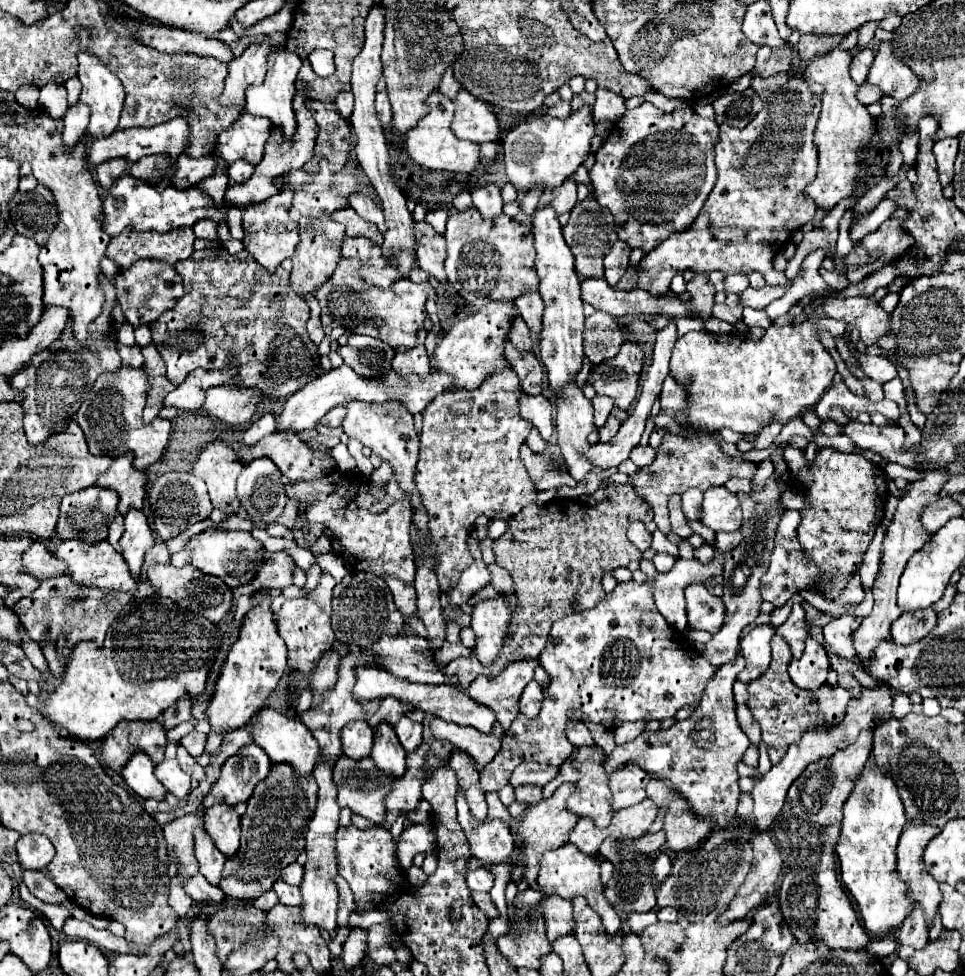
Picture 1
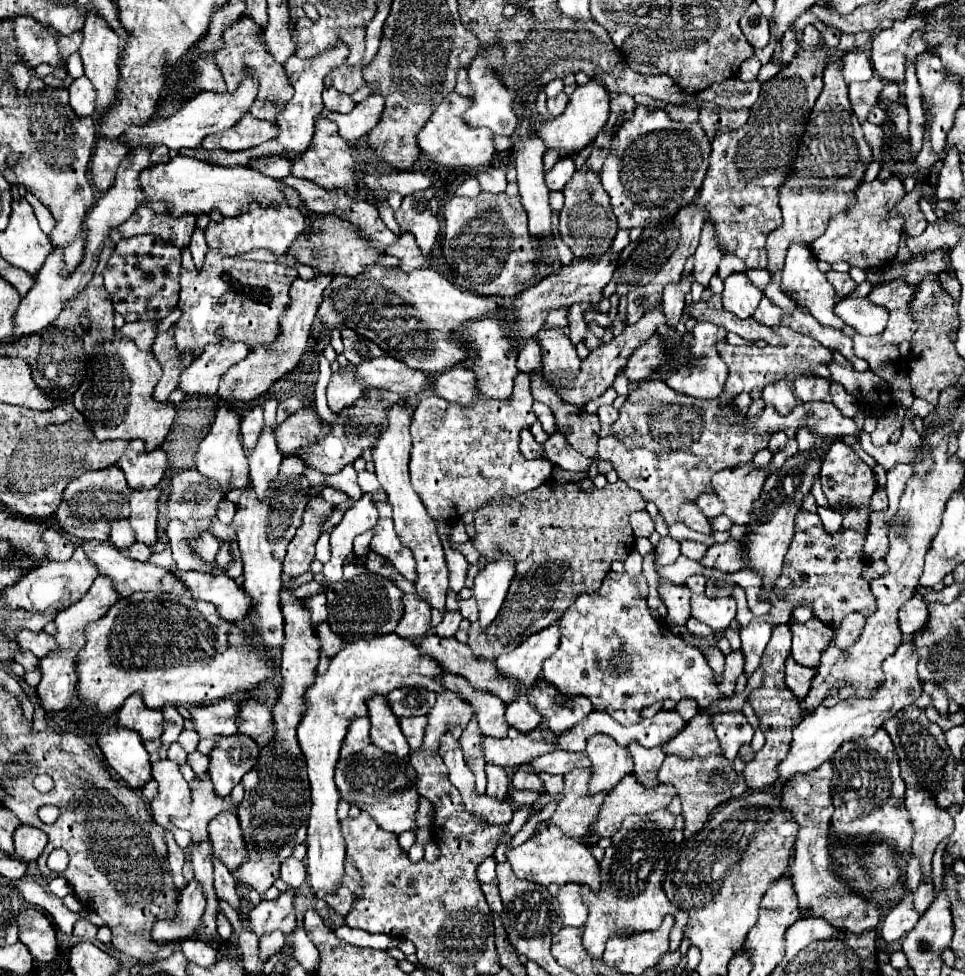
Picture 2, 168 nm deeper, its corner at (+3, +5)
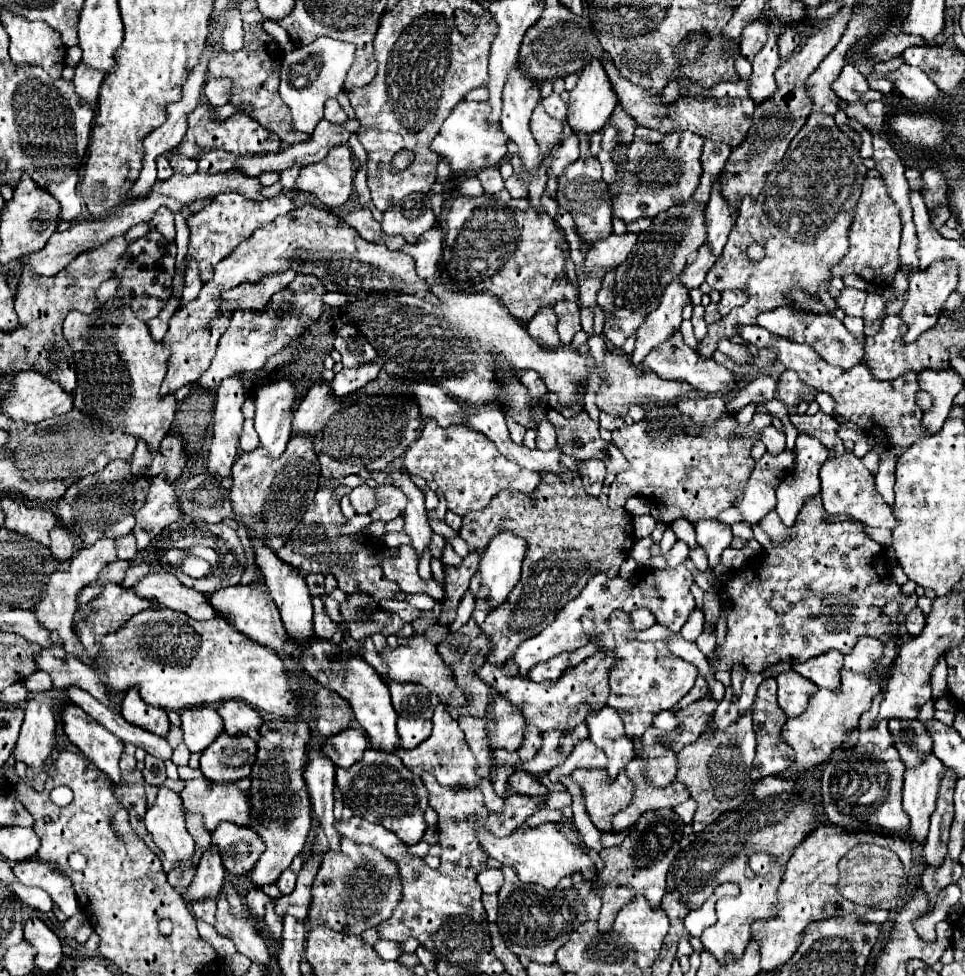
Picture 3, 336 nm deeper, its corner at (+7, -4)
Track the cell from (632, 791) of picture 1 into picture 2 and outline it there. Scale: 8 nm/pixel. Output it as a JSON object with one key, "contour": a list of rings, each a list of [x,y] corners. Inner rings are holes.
{"contour":[[[631,742],[627,746],[629,756],[633,758],[633,776],[637,778],[639,784],[645,788],[655,788],[657,786],[657,770],[665,760],[665,752],[661,748],[645,748],[639,742]]]}

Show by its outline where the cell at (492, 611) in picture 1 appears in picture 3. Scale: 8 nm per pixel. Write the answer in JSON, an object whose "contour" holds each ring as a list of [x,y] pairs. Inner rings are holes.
{"contour":[[[501,531],[489,541],[489,547],[483,553],[479,573],[483,577],[481,585],[489,587],[491,607],[501,605],[509,591],[521,577],[521,563],[525,559],[527,543],[511,531]]]}

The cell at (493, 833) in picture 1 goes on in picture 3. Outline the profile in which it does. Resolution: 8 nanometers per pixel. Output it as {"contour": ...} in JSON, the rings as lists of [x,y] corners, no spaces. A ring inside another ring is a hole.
{"contour":[[[439,703],[435,707],[435,713],[433,713],[433,733],[431,737],[417,745],[415,749],[409,749],[405,751],[403,747],[397,749],[395,753],[399,759],[403,759],[405,767],[409,767],[415,775],[421,775],[423,771],[435,775],[435,779],[441,783],[441,785],[461,785],[461,787],[467,787],[467,789],[481,789],[483,795],[485,795],[485,805],[491,809],[491,811],[501,811],[503,807],[503,799],[493,791],[493,785],[489,779],[477,779],[477,761],[473,759],[473,753],[469,751],[469,745],[465,743],[465,737],[463,737],[463,731],[459,729],[457,721],[449,715],[449,705],[443,705]]]}

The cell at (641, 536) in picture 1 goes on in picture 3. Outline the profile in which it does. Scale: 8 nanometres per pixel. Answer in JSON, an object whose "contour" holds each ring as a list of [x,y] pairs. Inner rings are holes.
{"contour":[[[651,515],[633,517],[633,529],[635,529],[635,537],[637,539],[643,539],[643,537],[651,535],[651,531],[655,529],[655,525],[657,525],[657,521]]]}

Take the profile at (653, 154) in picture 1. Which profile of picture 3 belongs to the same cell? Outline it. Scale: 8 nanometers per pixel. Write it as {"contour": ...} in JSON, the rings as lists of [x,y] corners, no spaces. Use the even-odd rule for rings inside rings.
{"contour":[[[677,131],[665,135],[661,143],[645,143],[633,141],[627,151],[627,165],[617,167],[617,183],[611,185],[611,201],[613,211],[625,221],[633,223],[639,217],[655,217],[661,211],[667,211],[671,205],[685,203],[691,199],[697,183],[701,179],[701,149],[703,139],[689,133]]]}

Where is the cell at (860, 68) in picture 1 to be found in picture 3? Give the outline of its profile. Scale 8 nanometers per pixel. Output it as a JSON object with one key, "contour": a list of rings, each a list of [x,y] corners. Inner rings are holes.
{"contour":[[[845,65],[841,75],[833,81],[831,89],[839,99],[853,103],[859,101],[859,97],[869,89],[869,83],[853,65]]]}

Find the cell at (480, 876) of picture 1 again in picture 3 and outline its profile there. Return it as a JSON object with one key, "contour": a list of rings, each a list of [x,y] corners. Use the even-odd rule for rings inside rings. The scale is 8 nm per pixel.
{"contour":[[[485,869],[483,873],[479,873],[477,879],[479,879],[483,893],[499,893],[499,889],[503,885],[503,871],[501,869]]]}

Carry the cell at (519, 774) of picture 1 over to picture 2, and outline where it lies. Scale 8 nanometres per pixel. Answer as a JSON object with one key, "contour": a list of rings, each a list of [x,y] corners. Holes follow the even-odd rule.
{"contour":[[[553,750],[549,754],[543,754],[539,758],[533,758],[529,768],[533,772],[549,772],[549,774],[569,774],[575,768],[589,768],[591,762],[583,752],[565,752],[565,750]]]}

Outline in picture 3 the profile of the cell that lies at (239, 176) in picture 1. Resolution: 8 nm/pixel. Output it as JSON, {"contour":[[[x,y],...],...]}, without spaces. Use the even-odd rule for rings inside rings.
{"contour":[[[291,167],[291,169],[285,169],[285,171],[281,173],[281,185],[283,185],[285,191],[291,191],[291,189],[293,189],[295,179],[297,179],[297,175],[299,175],[299,169],[301,169],[301,167]]]}

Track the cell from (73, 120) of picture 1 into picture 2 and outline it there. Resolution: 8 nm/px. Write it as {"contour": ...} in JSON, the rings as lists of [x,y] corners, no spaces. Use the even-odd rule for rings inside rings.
{"contour":[[[85,76],[73,80],[73,84],[69,86],[69,104],[77,116],[93,116],[95,90]]]}

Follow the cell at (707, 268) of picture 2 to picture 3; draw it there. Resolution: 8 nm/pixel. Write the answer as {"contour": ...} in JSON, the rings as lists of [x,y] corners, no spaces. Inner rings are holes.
{"contour":[[[719,177],[713,183],[713,195],[707,203],[707,211],[705,211],[705,227],[707,227],[707,241],[711,247],[711,253],[715,257],[721,257],[721,251],[727,243],[727,235],[731,231],[731,227],[735,225],[733,219],[733,211],[729,211],[729,203],[725,203],[725,199],[721,199],[721,185],[719,185]]]}

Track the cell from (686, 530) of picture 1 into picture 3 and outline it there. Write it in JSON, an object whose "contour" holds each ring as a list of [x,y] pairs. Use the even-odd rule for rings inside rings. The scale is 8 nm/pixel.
{"contour":[[[703,519],[695,523],[697,543],[707,551],[709,557],[709,569],[715,569],[719,565],[723,549],[727,549],[733,541],[731,525],[725,525],[717,519]]]}

